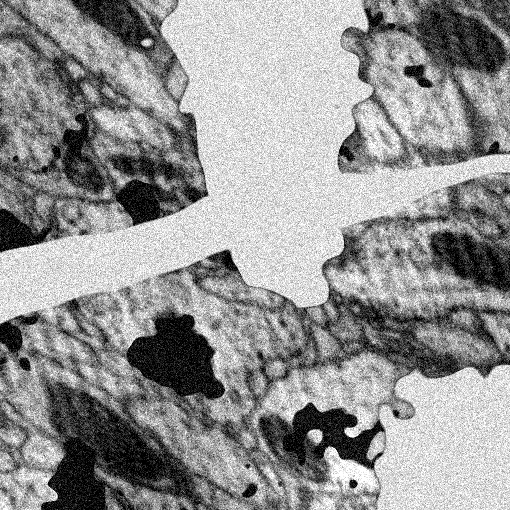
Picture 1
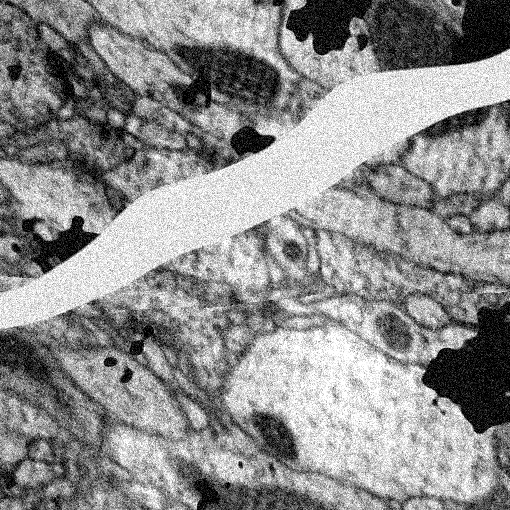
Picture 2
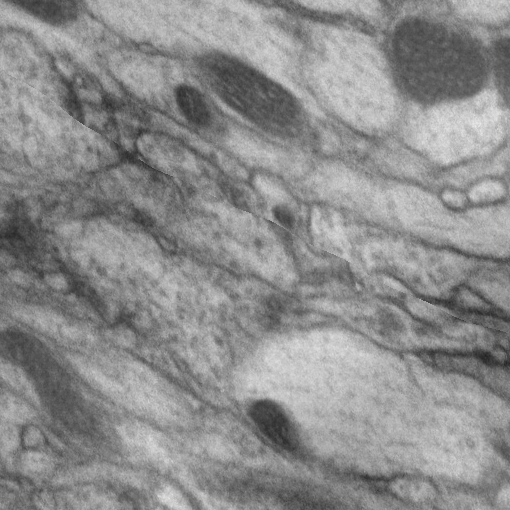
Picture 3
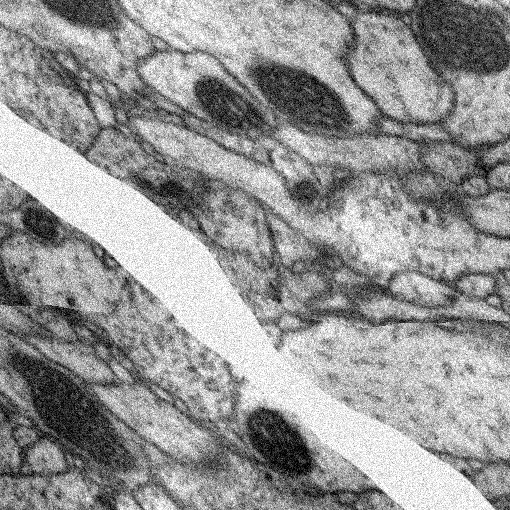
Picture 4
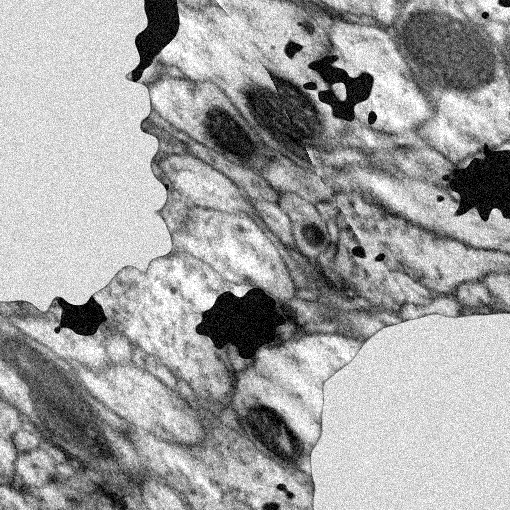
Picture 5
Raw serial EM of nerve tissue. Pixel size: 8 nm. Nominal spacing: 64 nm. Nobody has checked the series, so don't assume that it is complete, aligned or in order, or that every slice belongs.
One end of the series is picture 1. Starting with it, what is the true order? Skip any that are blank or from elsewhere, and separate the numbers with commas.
1, 4, 5, 3, 2

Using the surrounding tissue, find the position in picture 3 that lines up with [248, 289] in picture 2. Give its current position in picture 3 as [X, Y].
[276, 283]

